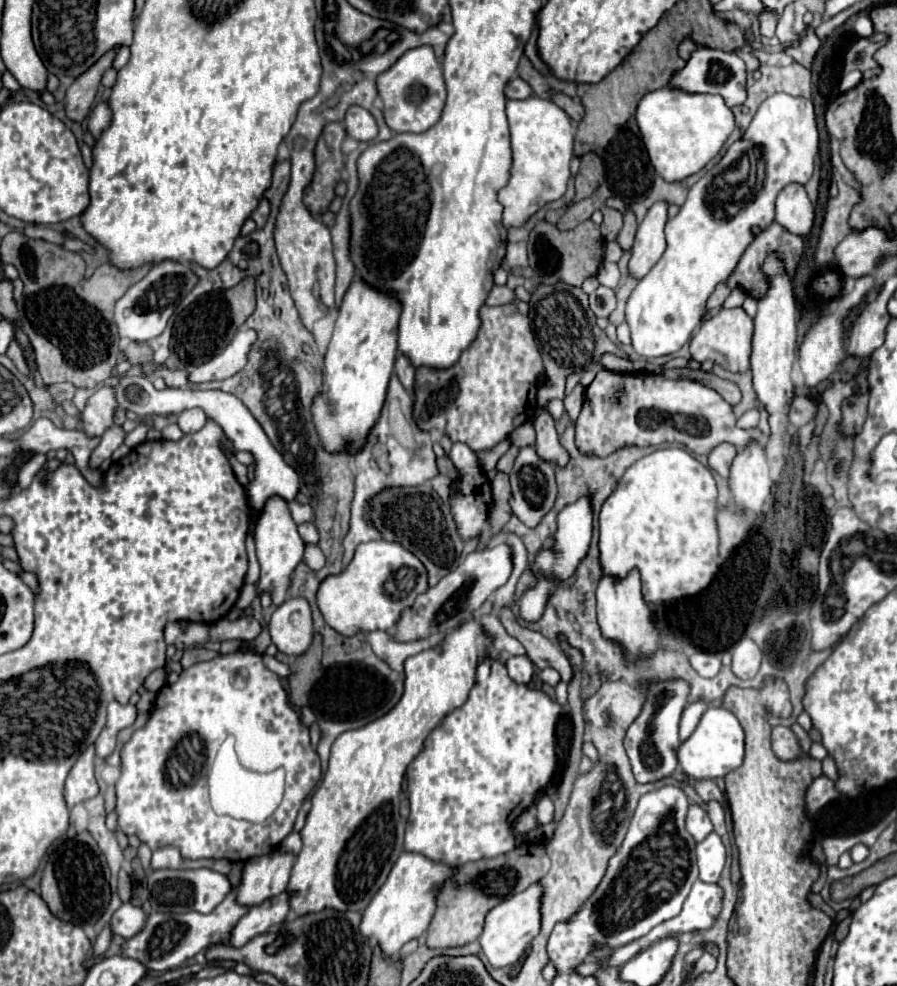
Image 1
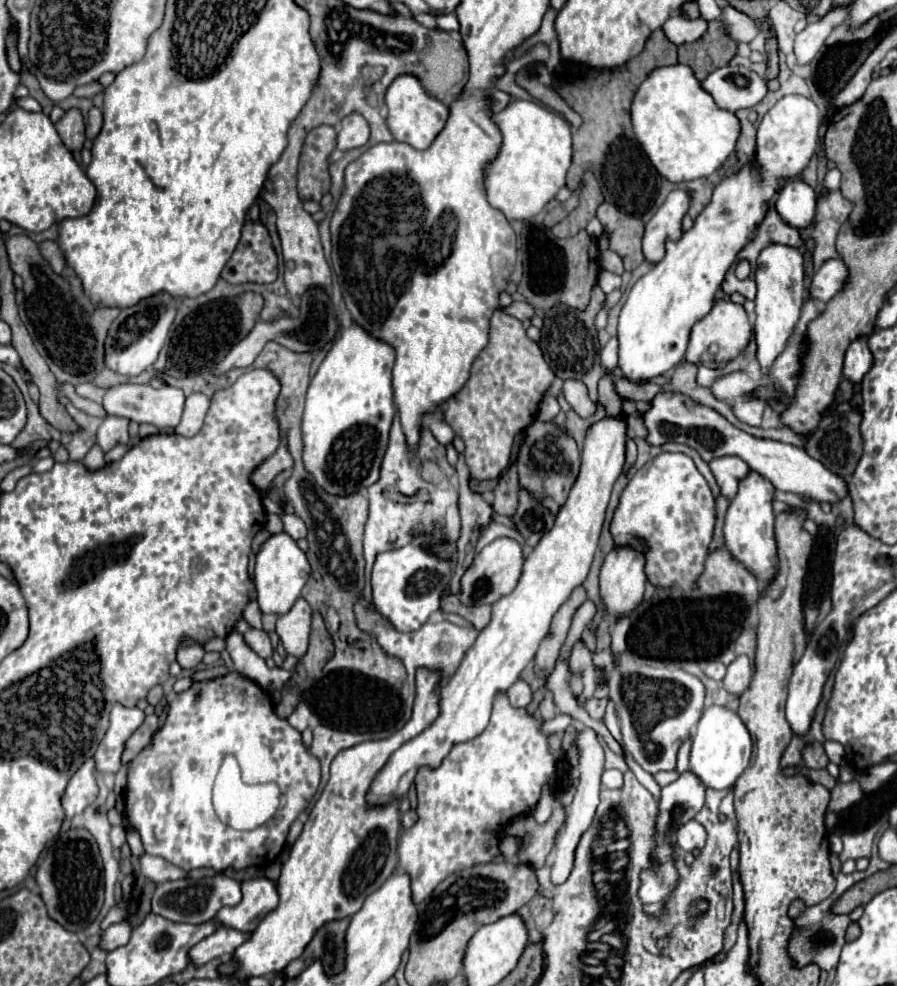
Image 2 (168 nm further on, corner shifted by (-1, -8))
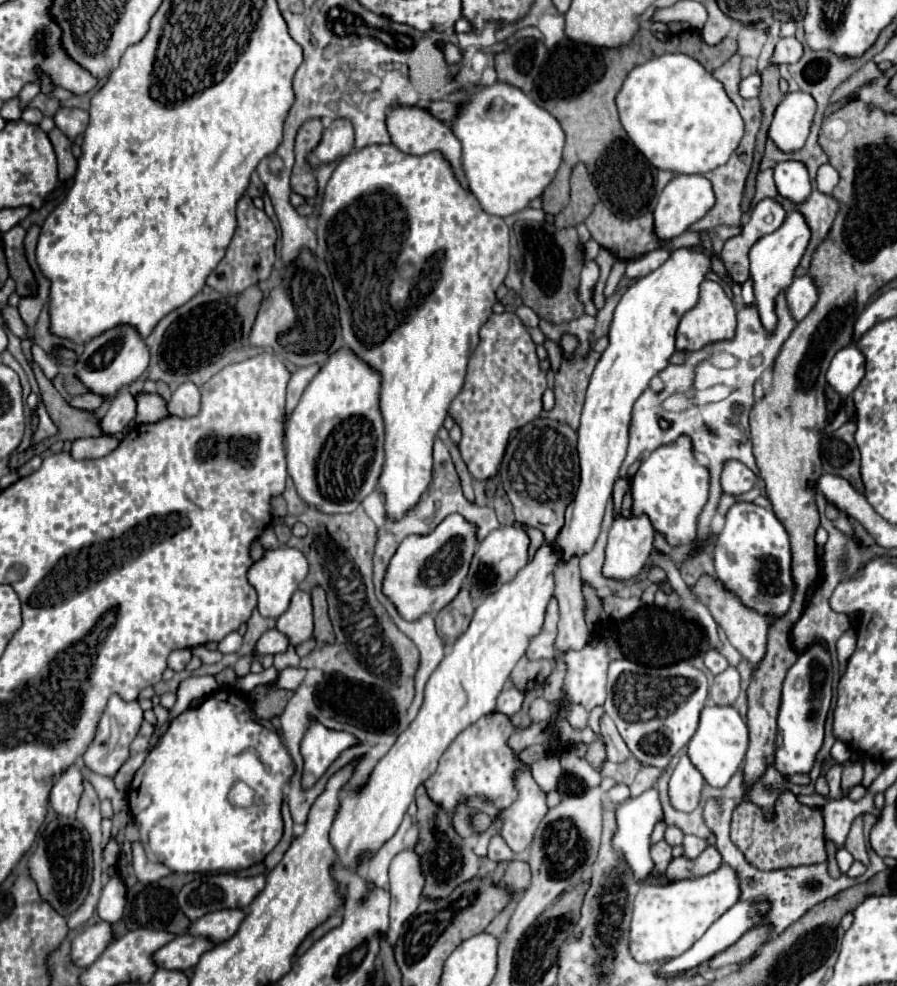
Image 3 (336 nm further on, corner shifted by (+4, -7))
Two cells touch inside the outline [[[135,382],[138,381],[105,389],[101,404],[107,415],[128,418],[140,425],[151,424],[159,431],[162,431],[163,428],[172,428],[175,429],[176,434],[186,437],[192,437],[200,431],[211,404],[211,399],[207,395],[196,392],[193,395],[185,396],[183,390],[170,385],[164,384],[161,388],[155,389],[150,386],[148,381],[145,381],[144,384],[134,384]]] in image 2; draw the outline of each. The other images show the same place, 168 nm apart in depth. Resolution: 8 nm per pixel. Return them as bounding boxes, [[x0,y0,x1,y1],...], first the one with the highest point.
[[101,381,186,431],[175,392,211,437]]

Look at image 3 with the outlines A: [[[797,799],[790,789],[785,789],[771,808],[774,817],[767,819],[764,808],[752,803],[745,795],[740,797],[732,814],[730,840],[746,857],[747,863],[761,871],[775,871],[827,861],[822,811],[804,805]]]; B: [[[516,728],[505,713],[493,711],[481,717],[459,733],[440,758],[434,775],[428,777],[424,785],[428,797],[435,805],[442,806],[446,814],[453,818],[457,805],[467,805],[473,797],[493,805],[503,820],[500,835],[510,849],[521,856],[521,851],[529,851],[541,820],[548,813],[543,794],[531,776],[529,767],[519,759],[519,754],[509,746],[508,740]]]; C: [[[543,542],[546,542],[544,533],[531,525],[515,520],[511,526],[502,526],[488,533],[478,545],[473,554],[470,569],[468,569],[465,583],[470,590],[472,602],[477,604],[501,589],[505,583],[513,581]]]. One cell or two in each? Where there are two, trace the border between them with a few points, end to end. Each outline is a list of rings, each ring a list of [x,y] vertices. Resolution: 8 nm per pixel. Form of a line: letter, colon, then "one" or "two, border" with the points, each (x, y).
A: one
B: two, border (528, 769), (521, 769), (515, 775), (515, 799), (499, 812)
C: two, border (513, 525), (519, 525), (529, 539), (527, 548), (527, 556), (529, 558)

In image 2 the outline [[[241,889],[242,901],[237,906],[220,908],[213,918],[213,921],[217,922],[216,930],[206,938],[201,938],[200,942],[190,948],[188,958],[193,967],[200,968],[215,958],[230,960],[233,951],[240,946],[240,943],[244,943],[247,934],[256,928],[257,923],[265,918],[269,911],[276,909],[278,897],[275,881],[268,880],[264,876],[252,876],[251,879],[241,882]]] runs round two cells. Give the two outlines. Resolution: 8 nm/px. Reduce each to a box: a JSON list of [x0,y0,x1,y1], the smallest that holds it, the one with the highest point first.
[[213,876,278,935],[188,925,246,968]]

